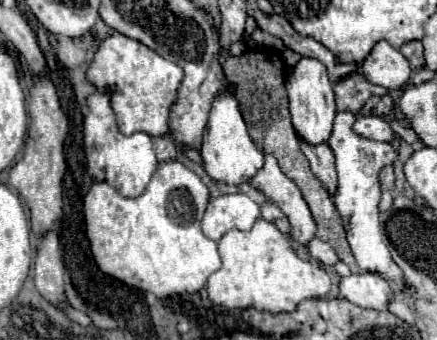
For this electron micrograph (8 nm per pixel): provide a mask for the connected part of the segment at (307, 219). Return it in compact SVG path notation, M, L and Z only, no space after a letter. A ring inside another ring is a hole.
M264 155L264 167L248 183L254 189L262 191L270 201L274 201L282 209L282 213L292 225L294 239L300 245L306 245L306 241L314 237L316 223L308 209L308 203L304 201L298 185L282 173L276 157Z

